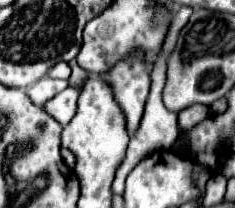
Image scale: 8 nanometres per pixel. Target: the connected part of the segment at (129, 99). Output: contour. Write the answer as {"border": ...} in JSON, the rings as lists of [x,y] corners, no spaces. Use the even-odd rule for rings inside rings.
{"border":[[[134,52],[128,62],[118,62],[110,74],[106,74],[106,82],[112,84],[114,96],[126,114],[130,134],[134,134],[144,114],[144,104],[150,90],[148,72],[148,66],[142,62],[142,52]]]}

